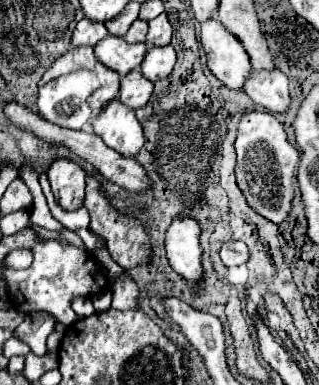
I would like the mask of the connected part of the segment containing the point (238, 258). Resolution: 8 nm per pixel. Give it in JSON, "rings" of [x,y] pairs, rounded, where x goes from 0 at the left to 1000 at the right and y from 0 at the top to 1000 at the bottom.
{"rings":[[[715,623],[690,644],[690,670],[702,691],[752,691],[777,681],[777,644],[752,623]]]}

